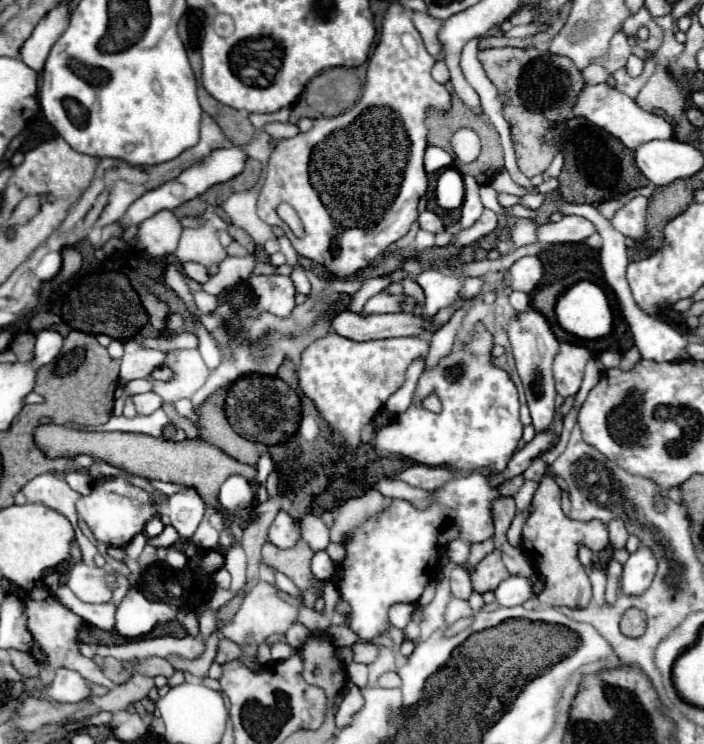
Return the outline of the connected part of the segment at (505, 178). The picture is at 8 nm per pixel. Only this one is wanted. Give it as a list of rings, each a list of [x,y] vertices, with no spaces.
[[[503,168],[503,170],[499,170],[497,174],[495,174],[495,178],[493,178],[493,188],[497,190],[497,192],[505,192],[505,194],[515,194],[516,196],[523,196],[526,194],[526,190],[521,188],[521,186],[517,186],[513,180],[511,180],[511,176],[509,176],[509,172]]]

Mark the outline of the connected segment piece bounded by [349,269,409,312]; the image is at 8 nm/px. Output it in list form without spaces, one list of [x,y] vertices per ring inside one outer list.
[[[400,269],[397,270],[397,272],[387,274],[387,276],[381,276],[381,278],[367,278],[367,280],[361,284],[361,288],[357,290],[355,300],[353,300],[353,304],[349,306],[349,310],[361,312],[361,310],[363,310],[363,304],[365,304],[371,296],[375,296],[375,294],[381,292],[381,290],[385,290],[391,282],[397,282],[397,280],[403,280],[403,278],[409,278],[409,274]]]

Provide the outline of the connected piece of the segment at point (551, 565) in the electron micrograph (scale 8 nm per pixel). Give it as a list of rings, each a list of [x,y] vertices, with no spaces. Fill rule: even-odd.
[[[543,476],[533,500],[531,500],[531,512],[525,518],[523,524],[523,538],[521,538],[521,550],[527,552],[529,562],[535,566],[537,574],[543,578],[545,588],[539,594],[541,606],[553,606],[553,608],[587,608],[591,602],[591,582],[577,558],[577,548],[588,540],[588,548],[599,552],[607,547],[609,538],[607,530],[601,522],[575,522],[567,518],[561,512],[559,506],[559,486],[555,480]]]

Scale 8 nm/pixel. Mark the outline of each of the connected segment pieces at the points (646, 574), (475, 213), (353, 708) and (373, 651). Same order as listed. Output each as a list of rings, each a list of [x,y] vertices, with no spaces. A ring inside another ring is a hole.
[[[639,546],[639,550],[631,554],[629,560],[623,564],[619,594],[641,596],[651,586],[655,570],[657,570],[655,556],[645,546]]]
[[[463,176],[463,182],[465,182],[465,202],[461,206],[459,226],[461,228],[469,228],[481,216],[483,204],[481,204],[481,198],[479,198],[479,184],[477,184],[477,180],[473,176]]]
[[[347,682],[347,692],[343,694],[343,702],[339,704],[337,708],[337,726],[339,728],[347,728],[353,718],[361,712],[363,708],[363,696],[361,696],[361,690],[353,684],[353,682]]]
[[[357,642],[357,644],[351,646],[351,652],[353,652],[353,660],[355,662],[371,664],[379,656],[379,646],[377,644],[371,644],[371,642]]]

